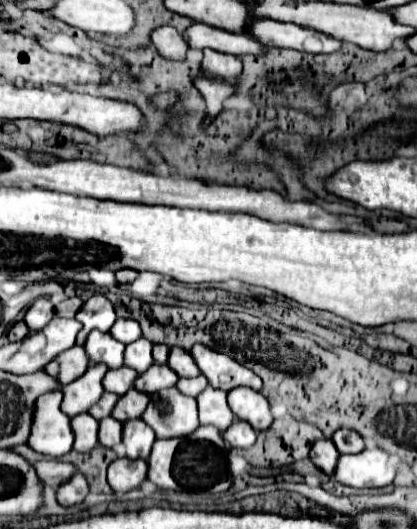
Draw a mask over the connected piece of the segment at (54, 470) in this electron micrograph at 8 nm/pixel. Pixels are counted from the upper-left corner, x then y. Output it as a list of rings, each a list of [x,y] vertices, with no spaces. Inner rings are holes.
[[[42,460],[42,462],[36,462],[34,466],[38,466],[38,474],[42,474],[42,482],[54,488],[68,482],[76,472],[74,464],[62,462],[62,460]]]

